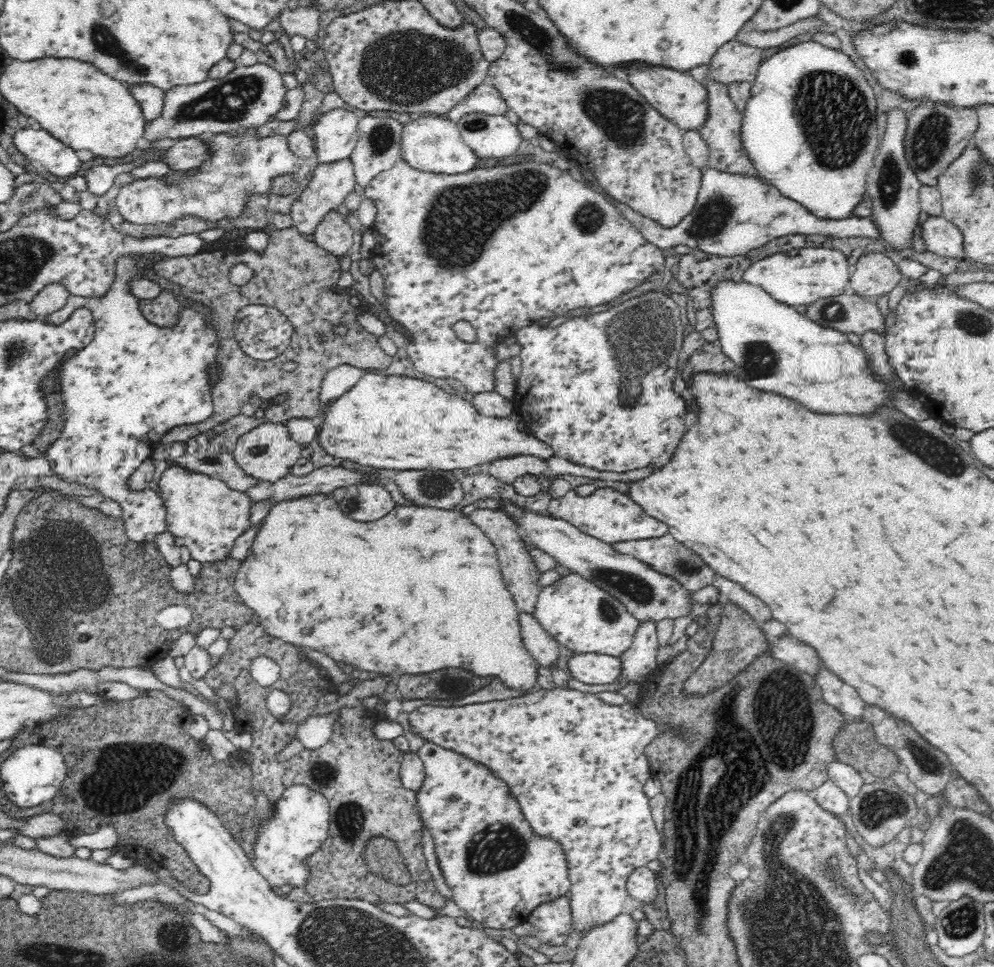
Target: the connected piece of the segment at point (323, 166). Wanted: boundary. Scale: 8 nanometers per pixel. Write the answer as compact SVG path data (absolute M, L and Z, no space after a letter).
M346 157L339 161L329 163L318 163L314 168L311 182L304 190L300 198L296 200L291 208L293 227L302 234L315 234L316 228L321 220L341 203L357 186L356 173L354 172L354 161L352 157Z

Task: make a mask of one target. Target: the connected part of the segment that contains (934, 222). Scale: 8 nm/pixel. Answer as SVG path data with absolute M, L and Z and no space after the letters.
M943 216L925 217L921 238L926 243L928 250L942 256L942 258L961 260L966 256L962 231Z

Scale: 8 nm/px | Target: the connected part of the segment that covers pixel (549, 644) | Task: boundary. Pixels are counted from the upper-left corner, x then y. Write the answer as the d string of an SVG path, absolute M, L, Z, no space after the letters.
M520 614L520 623L522 623L522 635L524 643L544 668L554 670L560 666L562 660L562 648L558 646L559 642L542 628L542 625L530 614Z

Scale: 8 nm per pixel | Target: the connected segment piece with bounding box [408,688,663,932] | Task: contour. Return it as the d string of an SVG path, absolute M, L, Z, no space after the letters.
M541 688L534 694L521 695L518 698L502 700L502 702L486 702L484 704L470 704L450 708L424 705L408 713L408 716L414 732L420 734L425 740L458 749L462 753L468 753L474 759L482 760L482 762L494 762L494 766L498 766L498 770L502 770L502 774L506 774L506 778L510 778L510 784L514 786L514 790L518 790L518 798L522 798L523 810L526 812L529 822L534 825L534 829L539 834L553 836L553 838L561 840L565 844L565 848L569 850L570 873L572 873L572 890L570 890L568 896L570 896L575 921L574 927L576 929L584 932L594 924L608 922L614 916L622 914L624 902L626 902L629 894L628 880L636 870L646 866L648 862L656 860L663 848L658 824L652 818L648 794L644 792L647 780L652 778L645 750L654 736L658 734L657 730L659 728L657 728L655 722L652 722L641 713L637 705L627 702L622 706L614 706L606 704L598 695L586 694L574 689L555 688L554 690L546 690Z

